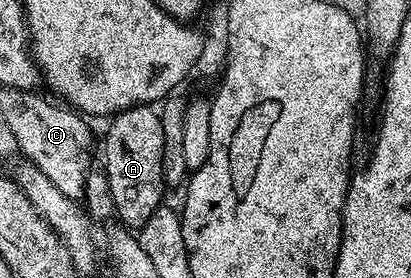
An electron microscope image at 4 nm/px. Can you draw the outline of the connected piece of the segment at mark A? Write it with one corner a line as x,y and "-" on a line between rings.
154,104
134,105
110,118
107,138
103,141
103,161
111,198
115,204
114,216
120,217
124,226
138,231
143,224
164,204
165,186
163,184
163,119
160,110

